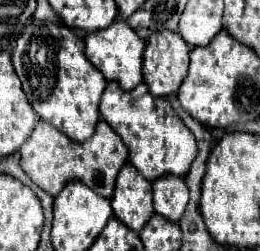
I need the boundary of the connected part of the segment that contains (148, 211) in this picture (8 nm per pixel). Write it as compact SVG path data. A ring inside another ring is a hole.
M126 163L116 179L116 189L110 199L114 215L132 231L142 231L154 215L152 183L144 179L134 165Z

